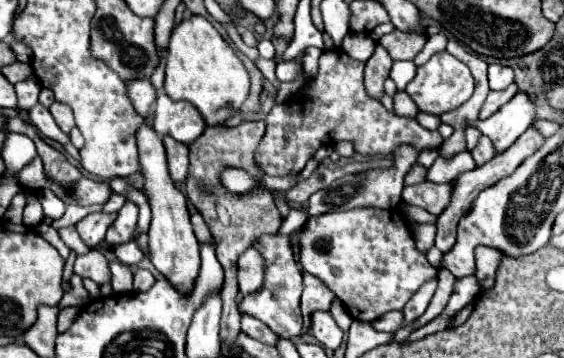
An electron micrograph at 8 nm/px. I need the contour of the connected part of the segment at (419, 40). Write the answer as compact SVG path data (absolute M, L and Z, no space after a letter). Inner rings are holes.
M394 30L394 32L390 32L390 34L384 34L378 42L388 50L390 58L392 58L394 62L396 62L396 60L414 60L416 54L424 48L426 36Z

